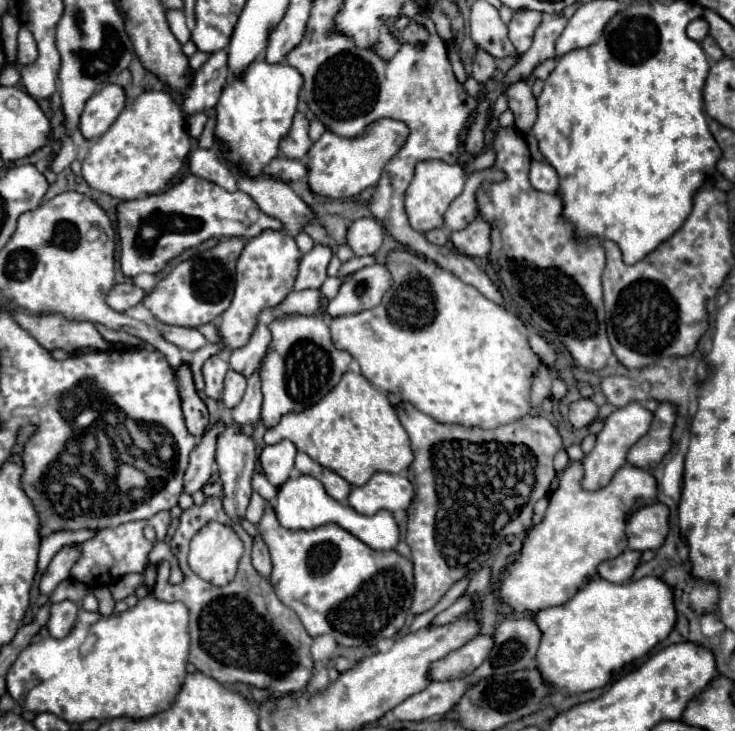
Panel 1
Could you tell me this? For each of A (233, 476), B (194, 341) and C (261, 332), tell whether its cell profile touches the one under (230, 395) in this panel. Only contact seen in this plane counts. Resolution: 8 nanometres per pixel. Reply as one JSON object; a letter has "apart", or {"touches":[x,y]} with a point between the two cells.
{"A":"apart","B":"apart","C":{"touches":[238,373]}}

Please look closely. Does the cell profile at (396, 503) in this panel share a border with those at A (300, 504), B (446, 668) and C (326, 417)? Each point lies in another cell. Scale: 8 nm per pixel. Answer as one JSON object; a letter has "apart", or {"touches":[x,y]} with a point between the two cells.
{"A":{"touches":[367,514]},"B":"apart","C":{"touches":[378,472]}}

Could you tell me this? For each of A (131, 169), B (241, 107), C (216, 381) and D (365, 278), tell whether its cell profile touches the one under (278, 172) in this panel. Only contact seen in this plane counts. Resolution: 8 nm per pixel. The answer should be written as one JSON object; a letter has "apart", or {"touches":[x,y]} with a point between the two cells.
{"A":"apart","B":{"touches":[269,162]},"C":"apart","D":"apart"}

